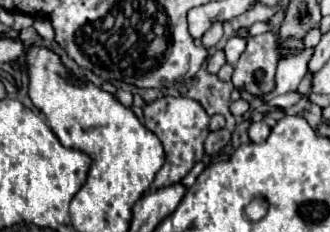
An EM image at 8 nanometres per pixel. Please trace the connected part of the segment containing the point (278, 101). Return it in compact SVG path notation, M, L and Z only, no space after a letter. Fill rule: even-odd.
M291 92L285 95L276 96L276 99L271 100L268 104L272 107L286 109L297 103L300 99L298 92Z

